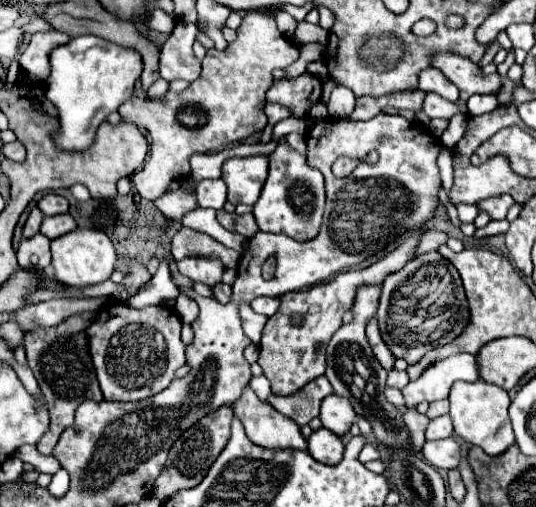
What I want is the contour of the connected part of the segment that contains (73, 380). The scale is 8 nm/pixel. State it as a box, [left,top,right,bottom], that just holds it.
[23,312,103,454]

